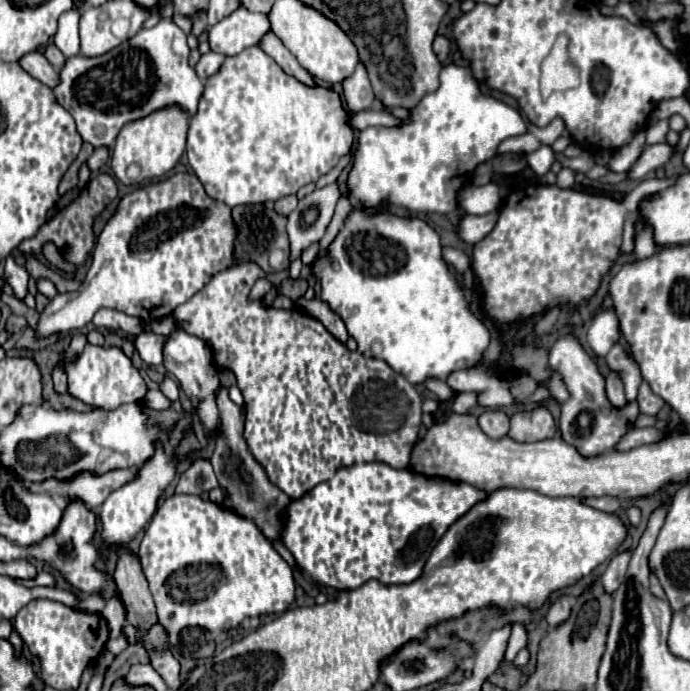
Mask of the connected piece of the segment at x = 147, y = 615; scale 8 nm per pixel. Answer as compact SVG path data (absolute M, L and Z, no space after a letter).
M125 549L119 551L115 581L127 611L127 623L137 625L137 629L149 629L149 625L155 625L157 623L155 603L149 585L141 573L139 557L135 553L129 553Z

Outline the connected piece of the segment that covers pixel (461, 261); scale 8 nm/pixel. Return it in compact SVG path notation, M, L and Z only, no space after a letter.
M445 247L445 249L443 249L443 259L445 259L457 273L465 273L465 271L471 267L471 257L469 257L463 249Z

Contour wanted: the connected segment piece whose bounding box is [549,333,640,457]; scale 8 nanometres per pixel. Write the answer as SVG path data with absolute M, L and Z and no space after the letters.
M561 335L551 347L549 365L563 375L563 381L571 393L569 401L561 405L559 433L567 445L573 445L583 457L597 457L615 447L615 443L627 433L627 423L635 423L640 409L637 401L627 403L625 409L617 411L611 407L605 395L605 379L597 371L595 361L585 353L575 335Z

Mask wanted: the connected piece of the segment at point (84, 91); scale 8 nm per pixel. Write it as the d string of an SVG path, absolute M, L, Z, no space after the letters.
M165 5L158 12L161 15L159 25L151 29L141 29L131 41L121 43L117 49L99 55L99 57L83 57L75 55L69 57L67 63L61 69L61 83L53 89L57 101L73 115L77 123L77 131L81 133L83 141L91 143L93 147L111 147L117 133L125 123L143 119L159 109L177 105L183 109L187 115L193 117L197 113L197 103L201 99L201 93L205 89L205 83L197 77L195 69L189 67L187 57L189 57L189 47L187 47L187 35L173 23L173 5Z

